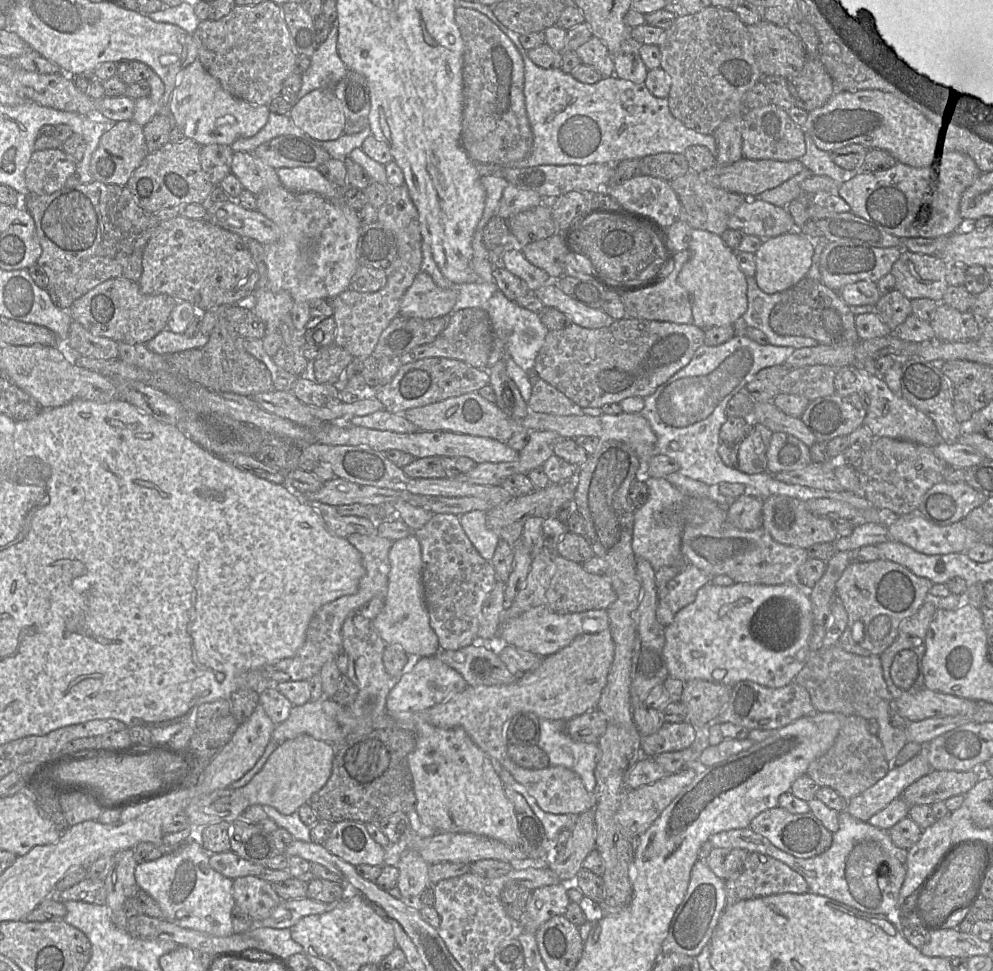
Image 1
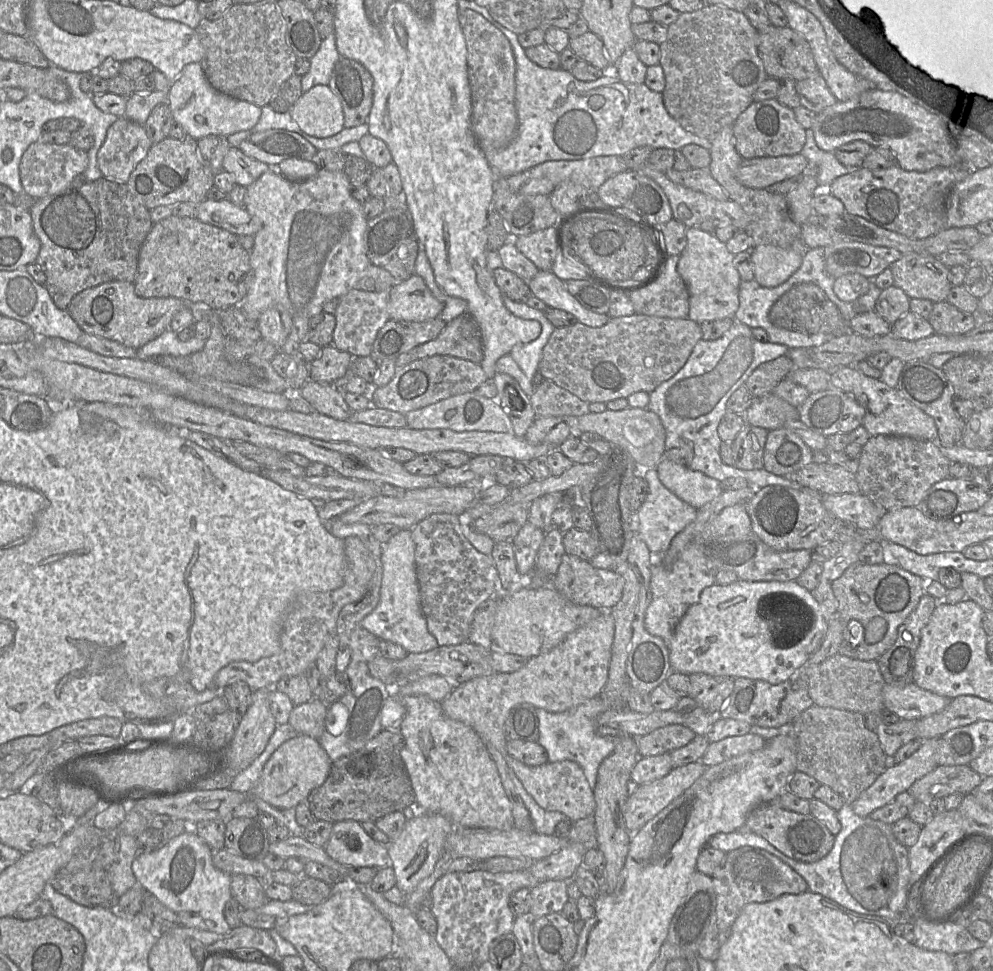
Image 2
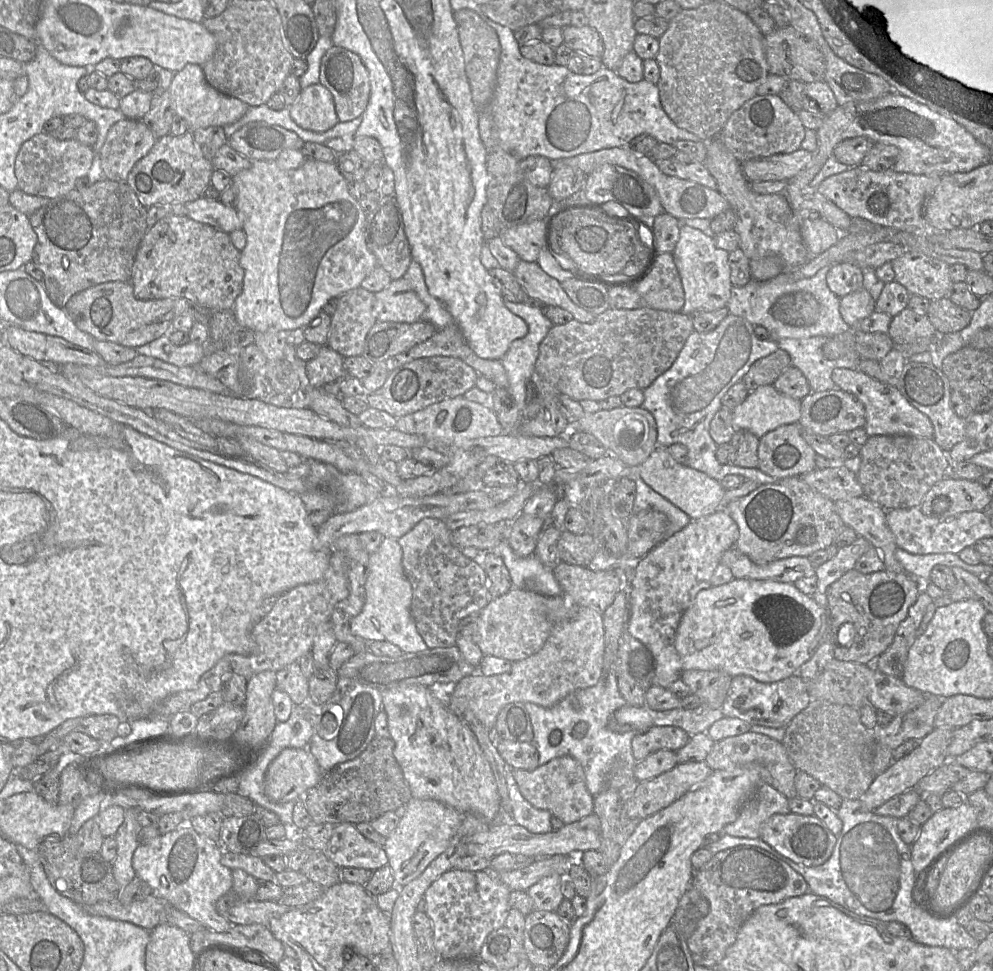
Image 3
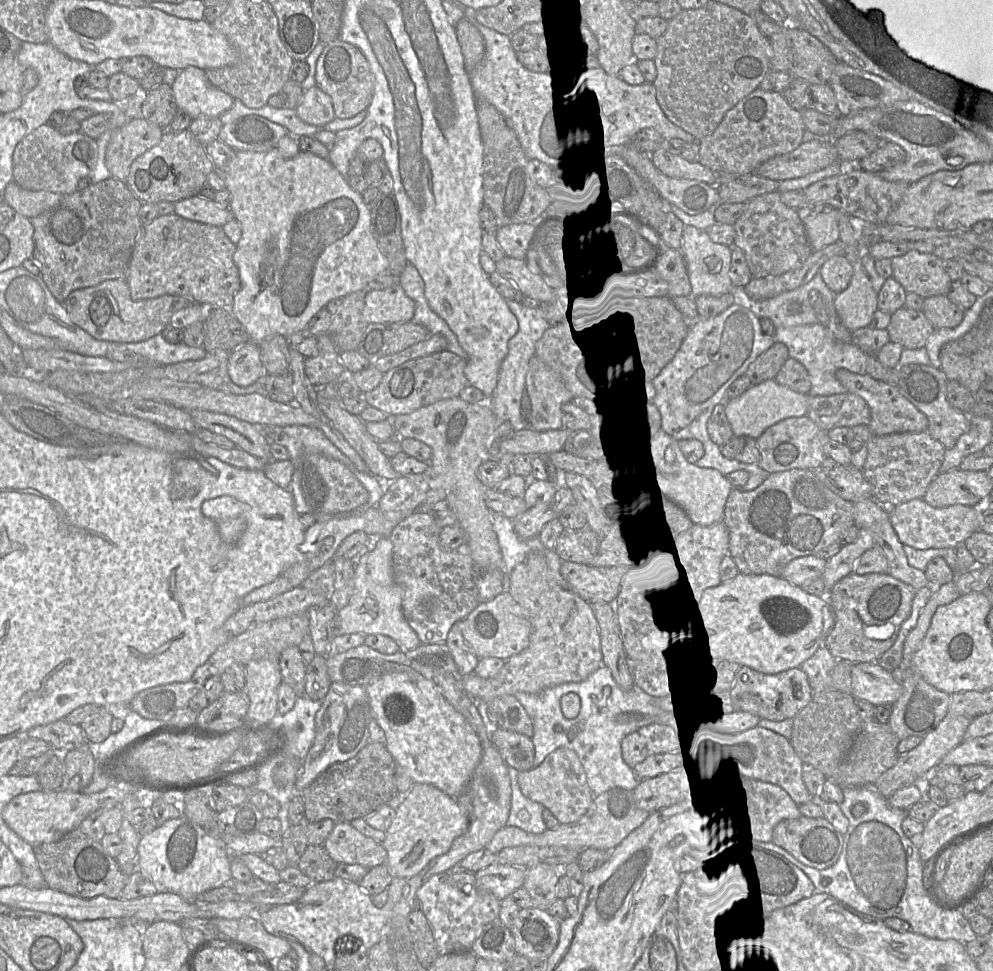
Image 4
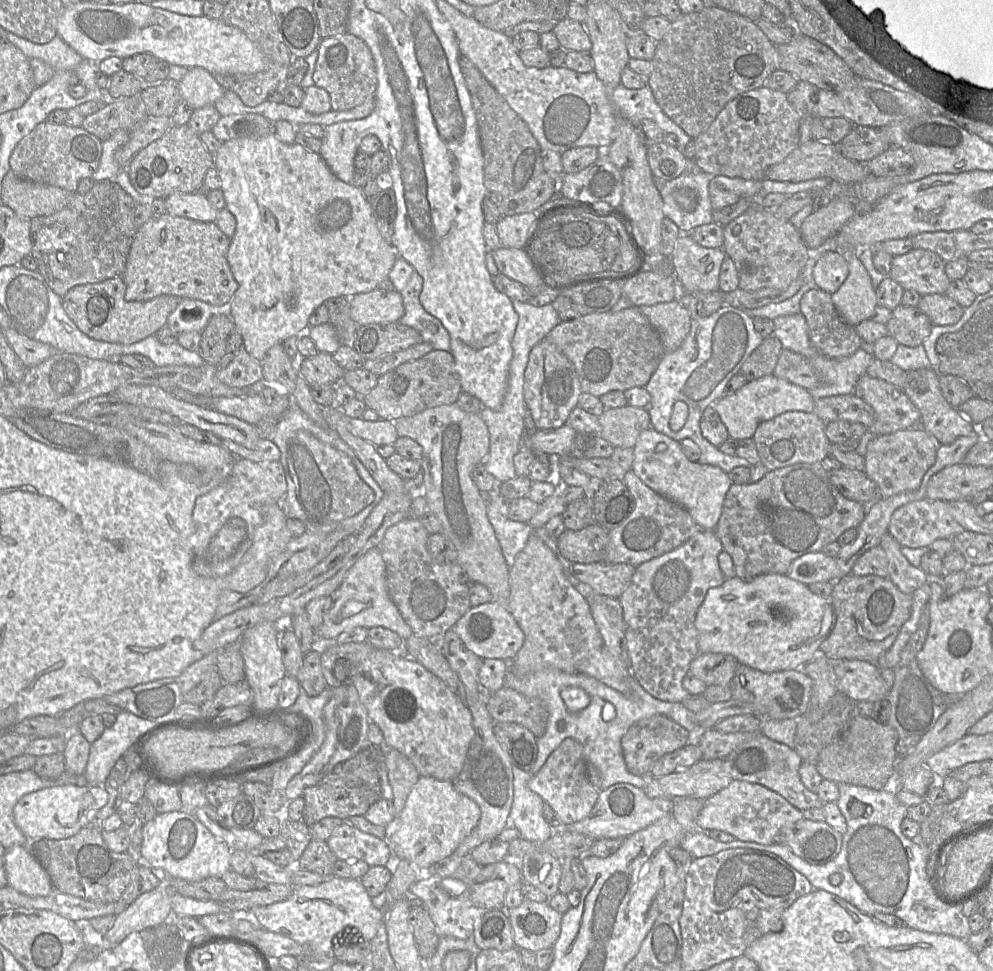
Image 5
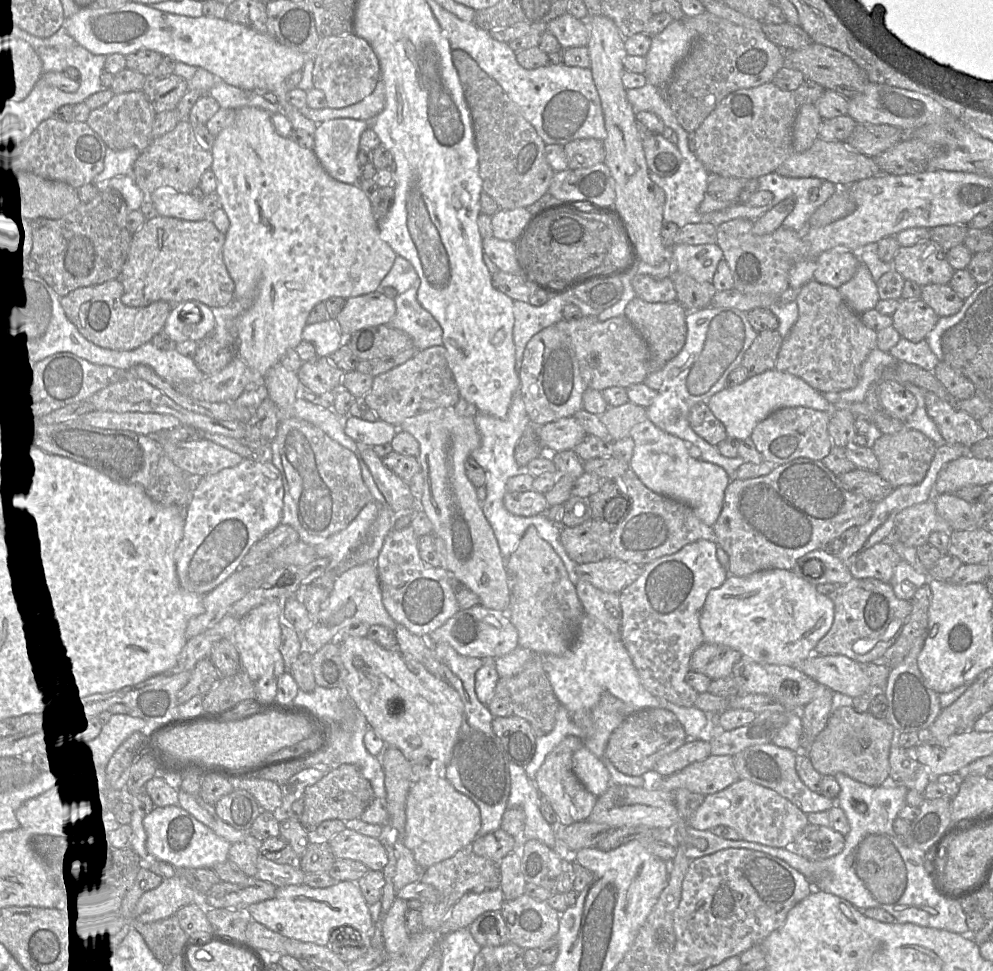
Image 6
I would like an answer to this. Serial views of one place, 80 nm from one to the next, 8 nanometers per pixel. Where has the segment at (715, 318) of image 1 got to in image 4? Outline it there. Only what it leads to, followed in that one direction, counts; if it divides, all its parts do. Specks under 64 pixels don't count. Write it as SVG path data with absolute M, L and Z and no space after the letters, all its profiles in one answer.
M683 228L678 250L691 285L691 292L687 297L721 298L728 295L727 271L731 248L712 243L704 232Z

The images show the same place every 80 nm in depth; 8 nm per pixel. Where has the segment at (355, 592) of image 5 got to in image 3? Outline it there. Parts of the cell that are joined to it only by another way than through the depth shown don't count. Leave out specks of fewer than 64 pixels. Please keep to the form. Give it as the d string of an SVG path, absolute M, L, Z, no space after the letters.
M384 538L377 551L370 554L367 564L365 583L365 604L362 611L352 620L351 631L365 640L386 640L397 645L404 653L420 652L428 648L419 634L410 612L412 586L407 579L402 565L402 548L398 539Z

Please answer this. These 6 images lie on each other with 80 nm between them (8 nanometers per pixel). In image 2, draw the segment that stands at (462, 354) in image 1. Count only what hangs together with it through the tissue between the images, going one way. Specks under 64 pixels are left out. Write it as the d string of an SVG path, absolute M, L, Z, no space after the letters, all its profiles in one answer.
M469 313L449 321L437 338L419 345L395 360L396 369L416 360L448 355L481 365L484 358L480 328Z

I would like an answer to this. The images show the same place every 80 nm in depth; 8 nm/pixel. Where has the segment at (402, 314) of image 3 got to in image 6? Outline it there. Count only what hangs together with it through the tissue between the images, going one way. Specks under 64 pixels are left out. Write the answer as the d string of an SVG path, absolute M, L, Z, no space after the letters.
M376 290L346 299L336 321L343 335L348 337L360 329L389 323L395 313L395 299Z

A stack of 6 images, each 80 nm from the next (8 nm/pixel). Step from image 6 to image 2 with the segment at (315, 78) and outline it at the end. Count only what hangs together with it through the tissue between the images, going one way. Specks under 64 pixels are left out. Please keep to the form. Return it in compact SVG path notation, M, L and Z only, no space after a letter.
M341 57L327 86L341 103L344 128L367 123L373 102L373 78L362 64Z

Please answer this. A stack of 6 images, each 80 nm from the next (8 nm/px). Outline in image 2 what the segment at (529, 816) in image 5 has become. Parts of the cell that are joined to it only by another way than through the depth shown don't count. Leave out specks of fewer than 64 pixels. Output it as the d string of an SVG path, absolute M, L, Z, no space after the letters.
M511 768L509 769L508 773L517 793L522 798L530 813L535 827L535 832L545 835L554 835L557 824L561 821L567 820L567 816L559 811L547 811L541 808L528 794L523 784Z

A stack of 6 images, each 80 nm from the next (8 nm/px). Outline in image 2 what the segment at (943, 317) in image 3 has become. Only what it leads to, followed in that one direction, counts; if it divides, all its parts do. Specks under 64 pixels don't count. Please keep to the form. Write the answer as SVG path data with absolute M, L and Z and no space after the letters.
M936 302L927 319L936 334L961 335L977 326L975 316L959 310L947 302Z

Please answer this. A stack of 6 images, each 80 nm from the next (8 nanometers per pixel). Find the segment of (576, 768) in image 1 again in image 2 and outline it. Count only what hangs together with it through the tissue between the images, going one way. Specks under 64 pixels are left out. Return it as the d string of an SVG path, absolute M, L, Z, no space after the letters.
M601 696L594 697L564 712L553 713L536 708L539 721L538 743L545 748L549 762L571 760L578 763L589 786L594 790L598 768L602 761L610 756L619 743L620 736L600 736L596 733L596 718L599 714L613 708Z

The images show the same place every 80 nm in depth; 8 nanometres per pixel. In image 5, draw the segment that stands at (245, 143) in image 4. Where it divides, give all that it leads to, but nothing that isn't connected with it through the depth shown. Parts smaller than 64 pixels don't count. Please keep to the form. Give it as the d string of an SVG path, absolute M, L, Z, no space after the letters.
M232 114L222 116L212 133L221 142L237 138L258 139L273 134L274 124L260 114Z

